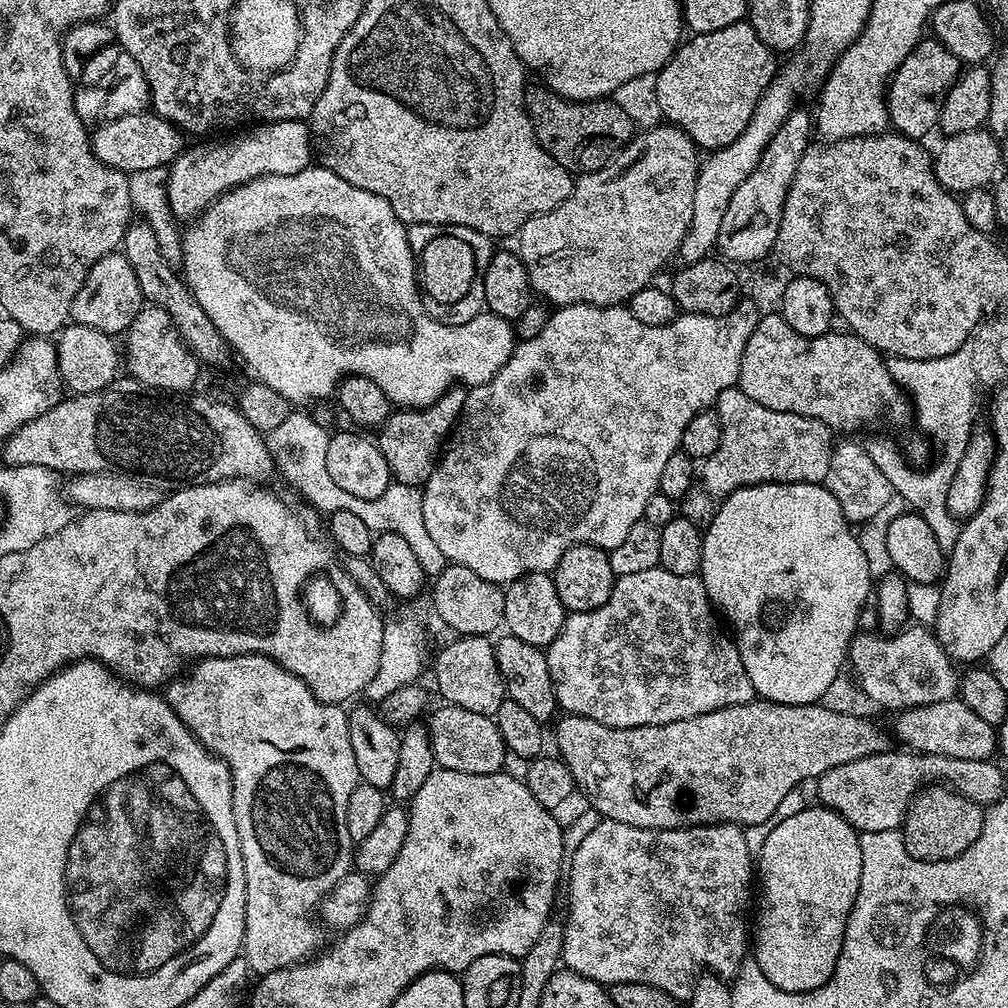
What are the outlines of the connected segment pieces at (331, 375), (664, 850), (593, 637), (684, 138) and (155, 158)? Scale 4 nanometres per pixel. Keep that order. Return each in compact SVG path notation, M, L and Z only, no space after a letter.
M309 166L296 174L260 176L257 180L248 180L237 188L223 192L185 228L188 229L183 229L179 251L179 255L184 256L182 279L194 294L198 306L206 310L210 322L214 322L216 329L228 341L229 349L234 350L235 355L237 352L256 371L255 379L271 390L276 390L293 405L308 406L304 404L311 400L327 401L327 396L337 391L344 377L361 376L382 386L393 405L400 408L424 408L453 386L487 384L494 378L494 374L498 374L498 370L502 370L502 366L506 366L506 362L512 357L512 349L517 347L513 325L490 311L483 310L464 325L444 325L428 316L421 300L417 269L404 265L404 247L408 244L409 232L404 221L396 217L386 198L378 198L378 194L370 194L370 190L350 186L346 178L338 178L338 174L334 174L329 168Z
M601 819L599 823L590 829L577 848L577 852L570 859L570 866L572 869L567 869L566 872L566 888L568 884L568 920L563 921L564 926L564 954L562 957L562 964L569 972L577 972L586 978L596 980L599 984L611 986L618 982L626 982L627 984L649 984L652 988L662 990L666 994L670 994L678 1001L684 1002L691 997L692 989L694 987L694 977L697 975L696 964L705 964L715 975L721 978L735 977L736 973L740 971L740 965L745 963L746 956L744 951L749 951L750 948L750 916L748 920L748 895L752 892L752 884L754 888L754 854L749 850L748 843L744 837L744 828L739 824L698 824L690 828L639 828L638 826L630 826L622 822L614 822L613 820Z
M651 568L641 570L638 574L626 574L615 577L610 598L602 606L589 612L573 612L565 615L562 630L554 642L547 645L546 655L550 666L550 678L554 682L554 694L559 707L565 713L574 716L588 716L594 722L605 724L611 728L637 728L638 726L654 726L655 724L669 724L686 718L694 718L698 714L710 714L719 708L729 708L735 704L749 704L757 699L754 686L750 682L750 674L746 674L746 666L742 666L740 649L731 635L720 629L721 621L716 621L717 613L714 605L708 599L708 592L704 589L704 582L699 575L679 576L670 574L665 568Z
M660 122L657 128L648 128L645 132L637 131L632 139L598 170L577 175L572 185L572 192L561 204L554 206L554 210L530 218L520 227L518 255L528 271L528 279L533 293L552 306L593 304L599 308L611 308L623 305L631 300L634 294L638 294L638 290L649 287L655 281L652 279L655 278L656 271L672 255L675 257L679 253L680 243L683 242L684 236L688 232L690 218L694 214L694 190L696 189L696 174L698 171L698 156L696 160L696 155L698 155L696 143L681 128L677 128L675 124Z
M151 110L126 114L122 118L101 123L99 126L101 128L97 132L93 131L90 136L92 153L106 166L117 168L125 174L164 168L171 165L186 148L185 133Z

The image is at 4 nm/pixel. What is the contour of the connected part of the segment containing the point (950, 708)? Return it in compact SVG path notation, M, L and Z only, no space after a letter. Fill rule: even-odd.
M959 698L903 709L902 713L908 716L908 736L899 736L899 741L917 753L980 761L991 759L997 751L998 734L995 727L979 718ZM916 712L924 712L924 716L916 720Z

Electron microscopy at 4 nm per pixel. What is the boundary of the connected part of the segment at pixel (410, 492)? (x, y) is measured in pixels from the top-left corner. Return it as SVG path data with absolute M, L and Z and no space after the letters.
M292 410L289 416L283 419L283 423L279 423L274 430L263 433L263 440L272 456L275 471L279 474L281 472L318 511L331 514L338 510L347 510L358 514L358 518L362 518L362 522L366 522L366 526L370 526L374 534L393 532L401 535L410 546L411 552L418 558L425 577L434 578L442 574L442 570L450 562L446 554L438 550L434 538L430 538L430 530L426 530L426 518L422 514L423 491L417 486L393 482L378 498L354 498L354 494L340 489L326 471L326 446L329 435L329 429L319 425L312 414L304 410Z

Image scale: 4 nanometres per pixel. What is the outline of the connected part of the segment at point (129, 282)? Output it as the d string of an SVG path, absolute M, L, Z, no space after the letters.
M117 250L98 258L98 262L90 266L78 294L74 294L71 319L82 326L94 326L94 330L102 330L116 338L119 332L120 335L127 333L145 304L138 277L134 275L134 266L130 266L123 251Z

